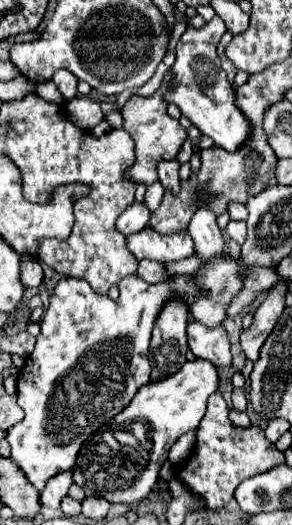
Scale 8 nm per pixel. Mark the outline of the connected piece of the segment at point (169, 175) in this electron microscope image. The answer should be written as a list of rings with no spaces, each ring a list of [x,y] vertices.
[[[160,159],[160,161],[158,161],[156,173],[158,173],[160,183],[162,183],[166,189],[178,189],[178,185],[180,185],[180,183],[178,183],[178,181],[180,181],[180,177],[178,177],[178,167],[180,167],[178,159],[172,159],[172,161]]]

